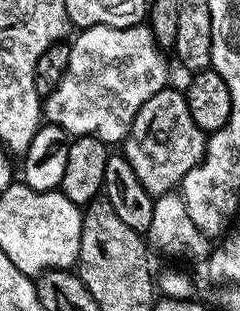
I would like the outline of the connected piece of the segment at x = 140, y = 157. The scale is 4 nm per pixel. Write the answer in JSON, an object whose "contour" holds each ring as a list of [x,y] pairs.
{"contour":[[[168,85],[153,93],[137,113],[127,138],[121,144],[121,154],[137,173],[137,178],[151,196],[174,192],[182,184],[185,173],[203,162],[208,136],[193,122],[187,96]]]}

